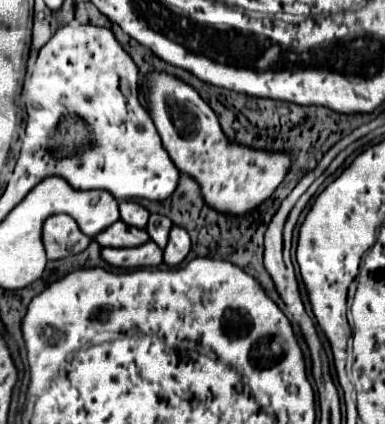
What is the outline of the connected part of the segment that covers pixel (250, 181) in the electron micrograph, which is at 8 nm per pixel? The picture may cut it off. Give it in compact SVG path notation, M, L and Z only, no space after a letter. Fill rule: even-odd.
M167 75L149 79L147 99L151 105L153 123L171 161L181 173L191 175L199 183L203 199L217 213L227 213L233 217L253 213L287 177L293 161L289 153L267 153L263 149L231 143L225 137L217 115L187 83Z

